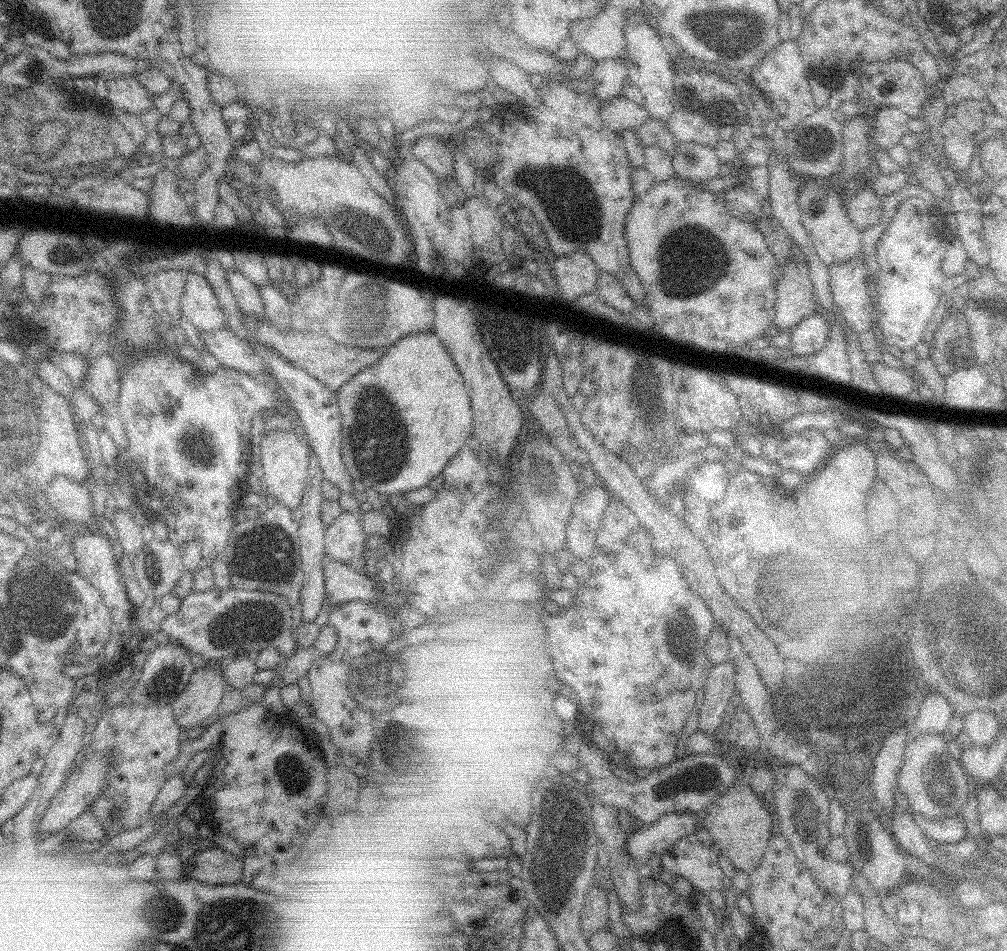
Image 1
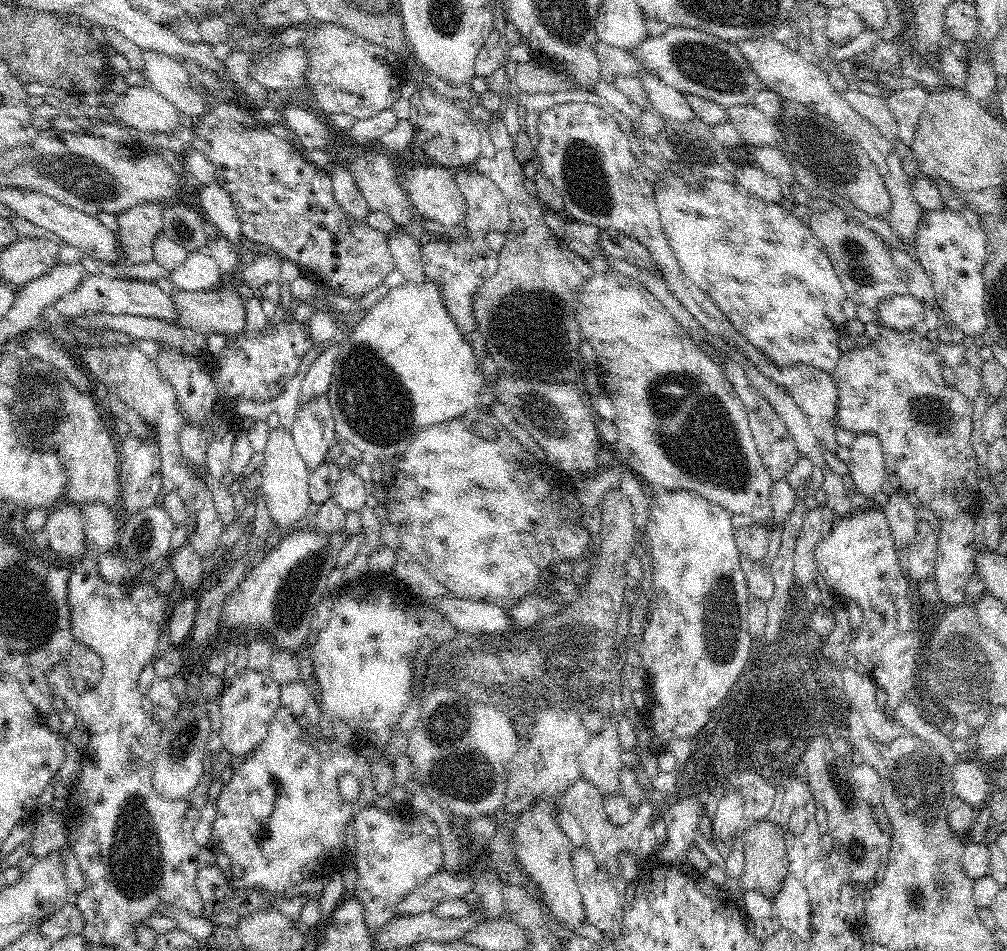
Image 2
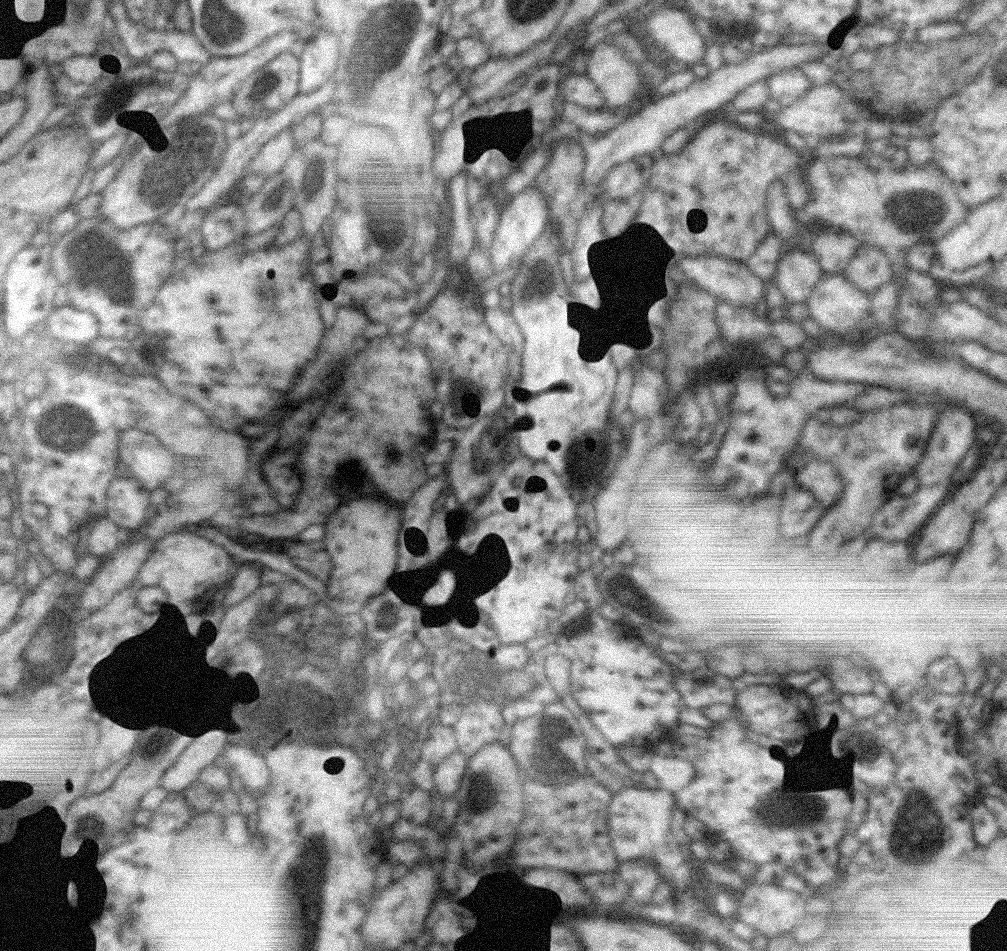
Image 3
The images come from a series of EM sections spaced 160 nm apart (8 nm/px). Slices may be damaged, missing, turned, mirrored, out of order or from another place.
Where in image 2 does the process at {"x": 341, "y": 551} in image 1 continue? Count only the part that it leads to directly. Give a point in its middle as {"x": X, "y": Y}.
{"x": 350, "y": 494}

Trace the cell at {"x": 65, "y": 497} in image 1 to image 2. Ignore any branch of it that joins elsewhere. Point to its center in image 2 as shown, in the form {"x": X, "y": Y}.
{"x": 98, "y": 522}

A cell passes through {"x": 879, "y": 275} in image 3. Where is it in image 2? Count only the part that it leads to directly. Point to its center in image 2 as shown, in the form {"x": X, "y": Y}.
{"x": 168, "y": 254}

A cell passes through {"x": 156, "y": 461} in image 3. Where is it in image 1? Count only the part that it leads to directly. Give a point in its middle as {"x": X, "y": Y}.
{"x": 803, "y": 452}

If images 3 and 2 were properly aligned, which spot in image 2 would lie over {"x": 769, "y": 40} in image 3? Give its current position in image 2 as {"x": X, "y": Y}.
{"x": 205, "y": 44}

